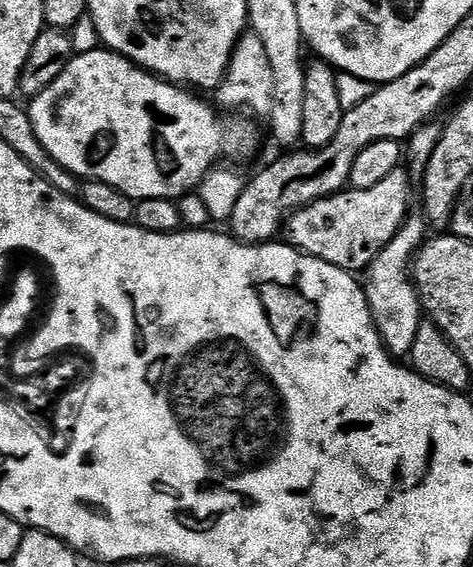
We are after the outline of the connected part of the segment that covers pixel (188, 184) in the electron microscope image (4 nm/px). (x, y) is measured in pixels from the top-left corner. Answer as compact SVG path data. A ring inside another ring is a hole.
M97 49L90 53L82 53L81 55L73 54L70 65L66 65L66 69L62 69L62 77L58 77L58 81L54 81L54 85L42 89L42 93L31 96L29 103L32 104L27 104L26 110L30 121L34 125L34 131L38 133L38 141L42 141L42 147L46 149L46 153L50 153L50 157L54 157L54 161L58 161L58 165L65 167L77 179L81 181L96 180L104 182L106 185L120 190L126 197L132 198L135 201L141 199L170 199L180 201L180 198L187 191L195 192L199 188L200 184L207 177L208 172L219 164L216 163L219 159L248 159L260 147L260 131L250 120L223 119L219 115L221 112L211 102L208 104L204 99L207 98L201 97L199 94L193 93L183 86L170 83L167 79L160 78L159 75L153 75L151 71L145 71L144 68L138 66L136 63L132 63L126 57L122 57L117 51Z

